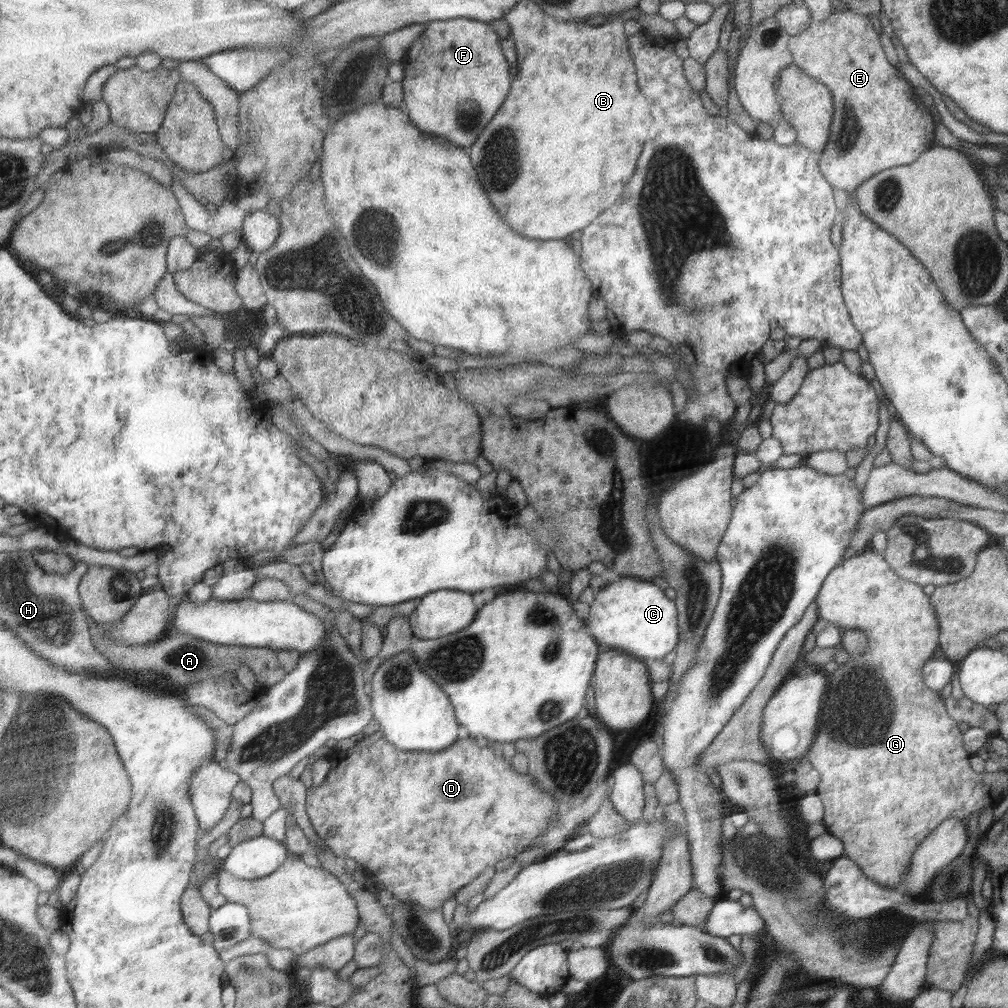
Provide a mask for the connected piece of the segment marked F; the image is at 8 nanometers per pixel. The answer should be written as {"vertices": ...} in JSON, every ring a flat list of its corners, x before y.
{"vertices":[[470,18,430,23,426,32,414,42,404,61,406,110,416,125,426,132,454,140,458,146,474,146,512,92,511,62,504,50,503,39,491,24]]}

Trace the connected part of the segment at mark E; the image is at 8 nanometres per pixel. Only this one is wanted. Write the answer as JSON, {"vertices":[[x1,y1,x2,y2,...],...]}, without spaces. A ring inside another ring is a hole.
{"vertices":[[833,7,828,18,813,20,804,32,791,36,787,44,793,63,832,92,834,116,826,148,818,154,818,166,824,178,841,195,853,195,864,181,882,170,914,162,935,142,932,122,926,114,923,98,904,78,899,67,894,67,888,61,879,34,872,26,866,15,854,13,850,8,836,10]]}

